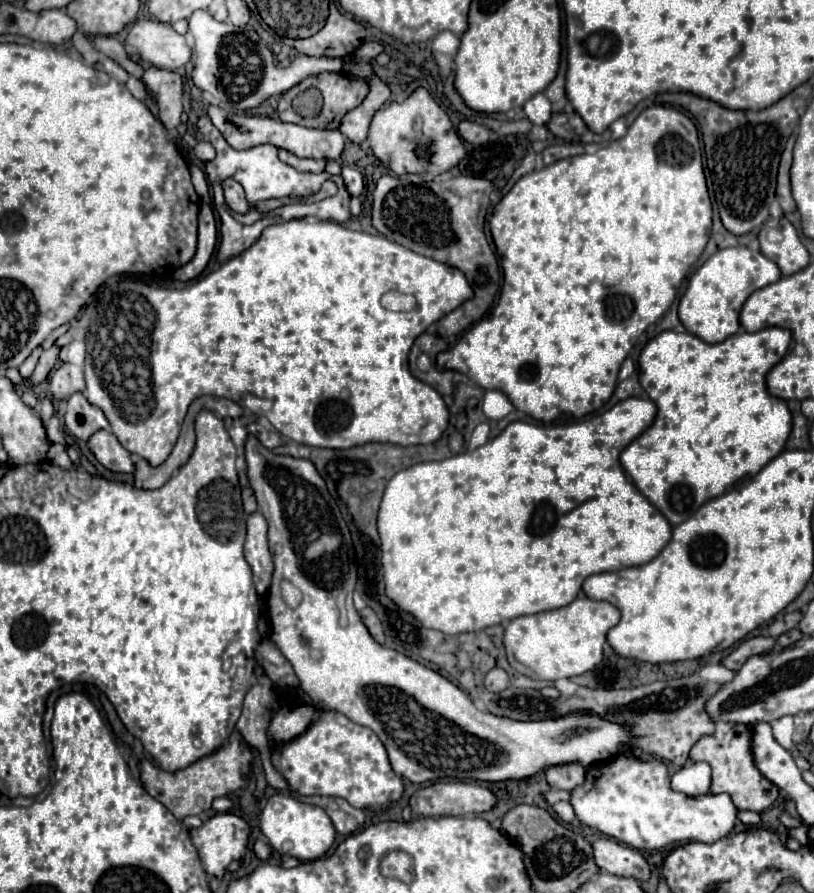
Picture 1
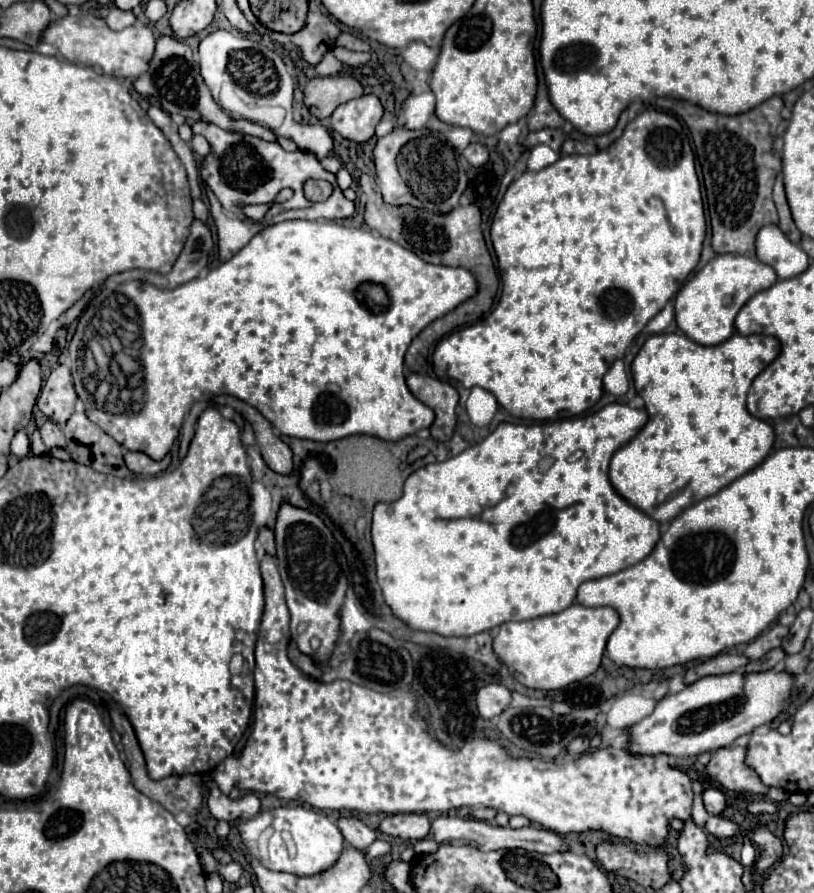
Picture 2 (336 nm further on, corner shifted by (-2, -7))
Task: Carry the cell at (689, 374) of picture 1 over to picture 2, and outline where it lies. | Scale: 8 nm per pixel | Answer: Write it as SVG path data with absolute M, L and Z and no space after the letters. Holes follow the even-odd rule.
M660 333L646 339L640 353L632 361L633 384L652 413L646 427L610 461L610 481L614 489L632 505L646 511L658 523L670 523L686 507L716 495L726 483L746 475L768 457L774 445L774 427L746 409L746 393L754 377L764 371L780 353L778 339L770 335L732 335L728 341L704 347L684 334Z

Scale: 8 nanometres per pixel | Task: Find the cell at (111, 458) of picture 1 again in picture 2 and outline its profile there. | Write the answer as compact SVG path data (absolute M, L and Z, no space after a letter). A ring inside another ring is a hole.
M126 451L124 453L124 463L126 467L136 473L136 475L156 475L164 469L168 469L170 465L170 455L166 455L162 461L154 461L150 459L148 455L144 453L132 453L132 451Z

